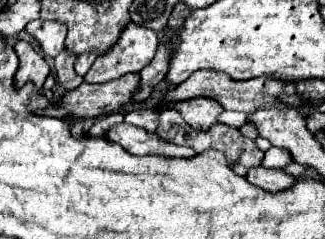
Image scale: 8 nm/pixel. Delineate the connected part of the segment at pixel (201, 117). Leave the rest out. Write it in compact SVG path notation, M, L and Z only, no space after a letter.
M196 97L196 99L186 99L184 103L166 103L162 109L176 109L182 113L184 121L190 127L196 127L200 131L210 129L216 123L216 117L224 111L220 103L208 97Z

